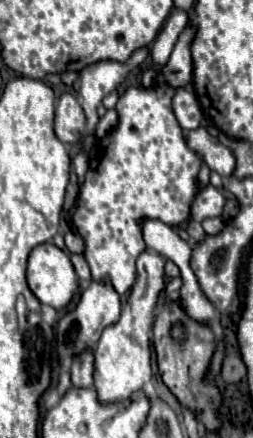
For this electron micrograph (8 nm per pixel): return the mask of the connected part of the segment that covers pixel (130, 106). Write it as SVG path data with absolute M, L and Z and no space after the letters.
M158 79L156 89L128 89L118 99L118 125L108 137L96 143L90 157L90 169L84 177L84 185L80 187L76 207L72 209L72 229L80 233L86 243L84 259L90 265L92 279L102 281L110 277L120 295L128 293L134 283L134 261L138 259L138 253L146 249L138 221L150 217L160 219L170 227L184 225L190 219L190 207L198 193L200 157L186 145L186 137L172 109L174 93L174 87L168 87L164 79Z

